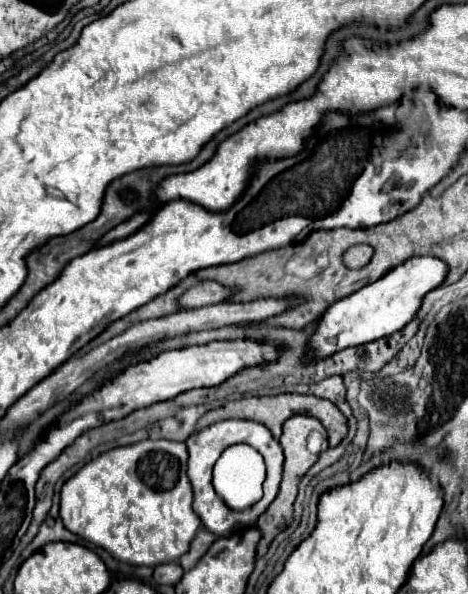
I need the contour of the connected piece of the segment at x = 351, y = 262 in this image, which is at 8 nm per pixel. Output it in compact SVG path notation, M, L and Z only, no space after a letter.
M355 245L345 253L343 261L349 269L361 269L371 261L371 255L373 255L373 249L369 245Z

